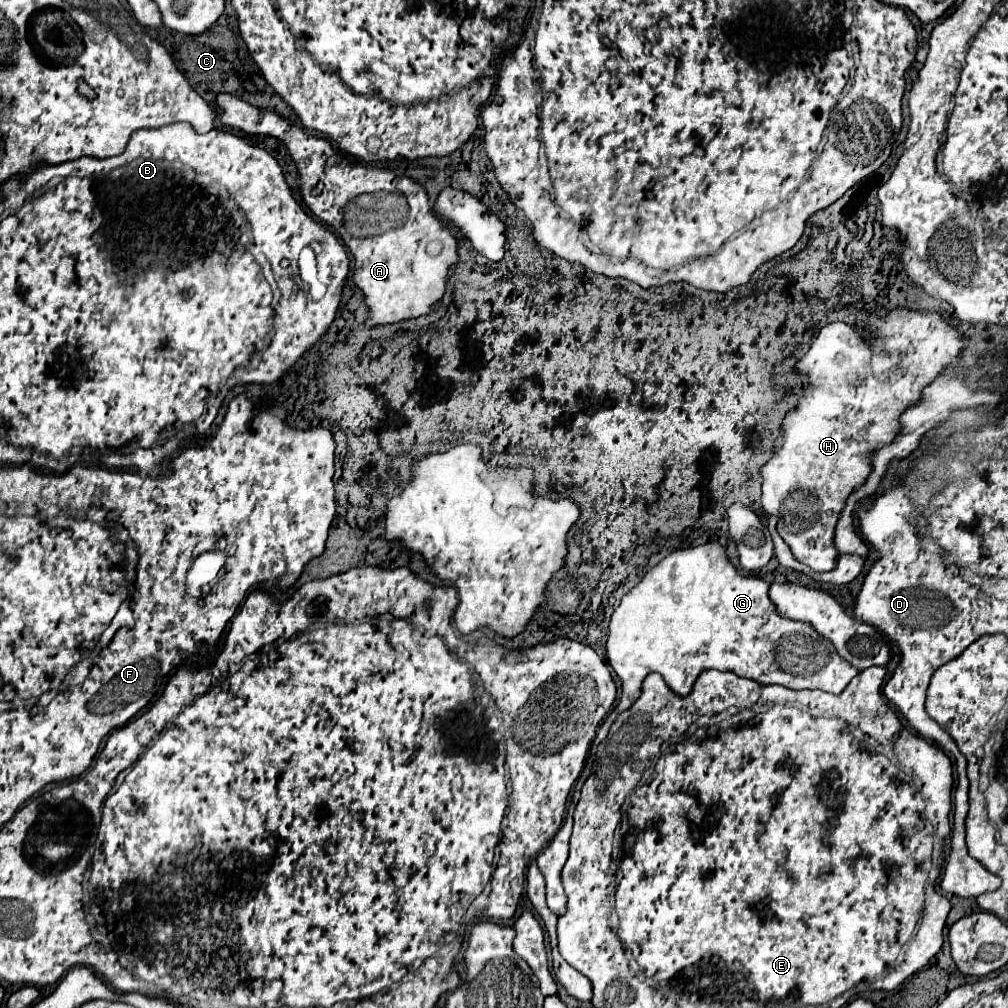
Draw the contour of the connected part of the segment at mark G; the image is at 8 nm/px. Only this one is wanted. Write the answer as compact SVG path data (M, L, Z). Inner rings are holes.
M706 543L706 545L698 545L698 547L672 551L656 567L652 567L632 591L628 591L622 597L620 605L612 613L610 635L608 635L608 643L606 643L606 657L608 657L610 665L614 667L614 671L618 673L618 677L622 679L622 699L620 699L618 707L602 721L596 737L592 741L588 760L573 789L571 800L573 808L568 808L560 831L550 841L550 845L536 857L538 869L542 871L542 875L546 879L548 907L556 915L562 915L566 909L566 895L564 895L564 889L560 883L560 871L568 859L574 807L580 799L580 792L586 779L592 774L597 747L607 737L618 713L630 709L632 703L640 697L640 685L648 673L652 673L652 671L660 673L667 681L668 687L672 691L676 691L678 695L686 695L692 689L692 685L688 685L688 683L694 683L702 669L734 671L736 675L754 679L762 685L776 683L776 685L784 685L790 689L822 689L828 693L840 693L852 681L852 677L858 673L858 669L854 669L844 659L840 659L840 655L828 655L828 663L824 663L824 667L820 667L820 671L816 671L816 675L792 675L792 647L796 647L796 639L816 639L816 643L820 643L820 635L806 623L790 621L790 619L778 615L772 601L768 599L768 587L770 585L766 581L740 575L736 571L736 567L728 561L726 551L720 543Z

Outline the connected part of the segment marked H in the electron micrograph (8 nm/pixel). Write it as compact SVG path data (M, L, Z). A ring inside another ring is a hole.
M908 309L900 311L902 313L892 311L888 315L890 321L878 319L876 315L872 317L870 329L874 331L874 340L869 344L862 341L862 337L846 323L830 323L820 329L820 335L812 343L810 351L796 365L798 371L810 377L810 385L800 397L798 407L792 409L784 419L782 449L776 453L774 461L768 461L762 467L762 509L768 515L778 517L778 533L788 543L794 559L812 567L814 571L830 571L834 567L834 561L838 557L832 541L834 527L840 511L844 509L846 497L852 493L854 487L864 483L864 479L872 471L868 463L868 451L882 447L896 435L900 413L910 403L916 403L920 399L922 387L930 385L941 376L944 365L956 359L962 349L962 335L956 333L940 315L916 313Z

